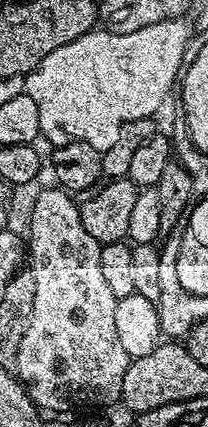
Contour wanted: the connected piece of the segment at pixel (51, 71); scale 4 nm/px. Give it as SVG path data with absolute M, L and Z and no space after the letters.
M178 19L151 23L151 27L126 33L92 31L47 55L37 69L24 76L24 92L29 93L39 107L41 137L49 140L53 147L66 145L68 141L82 141L104 151L117 142L126 121L153 117L156 109L164 103L169 88L178 84L179 74L186 64L185 48L189 45L187 22Z

